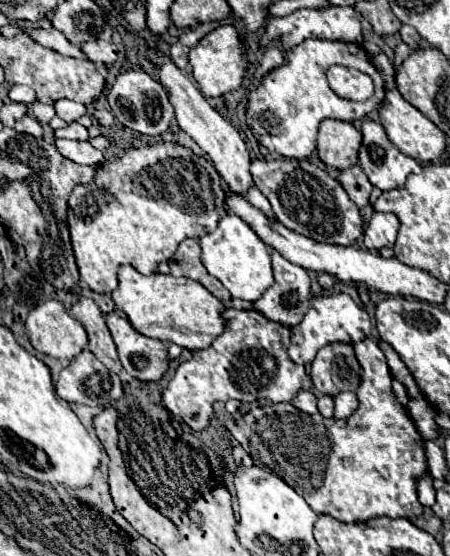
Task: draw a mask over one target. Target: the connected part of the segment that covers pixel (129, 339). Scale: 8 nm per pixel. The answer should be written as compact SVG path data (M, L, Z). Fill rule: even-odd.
M120 309L106 315L106 325L114 337L124 369L140 381L160 381L168 369L166 343L138 333Z

